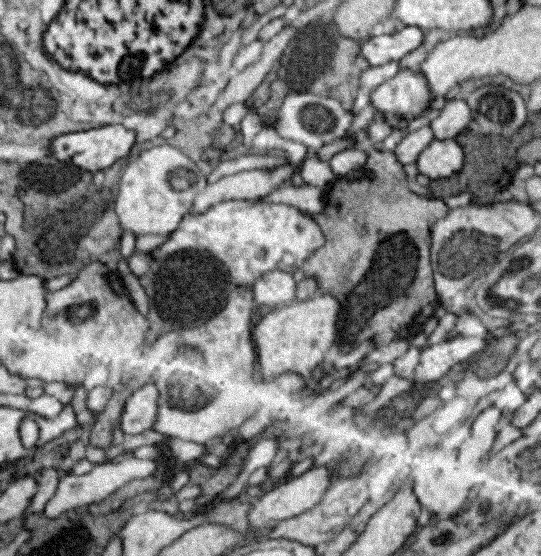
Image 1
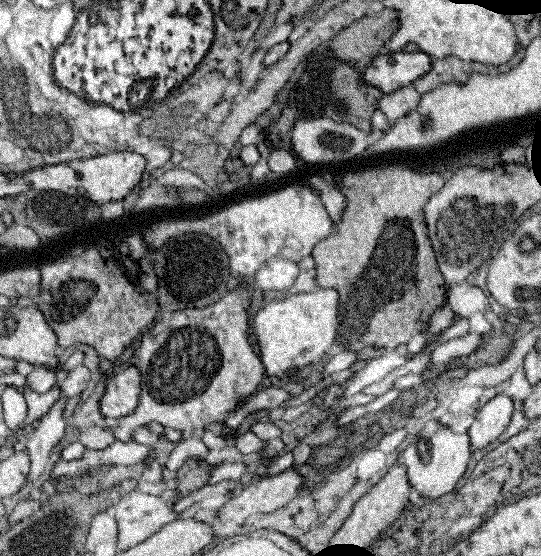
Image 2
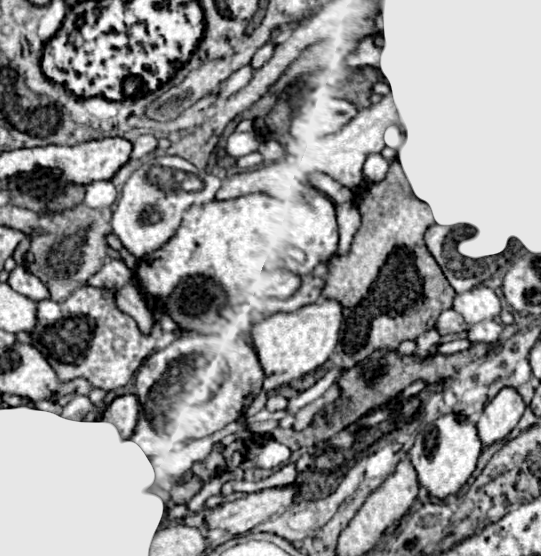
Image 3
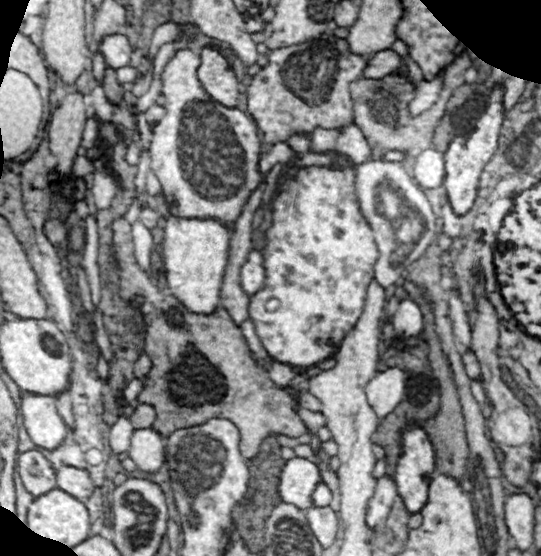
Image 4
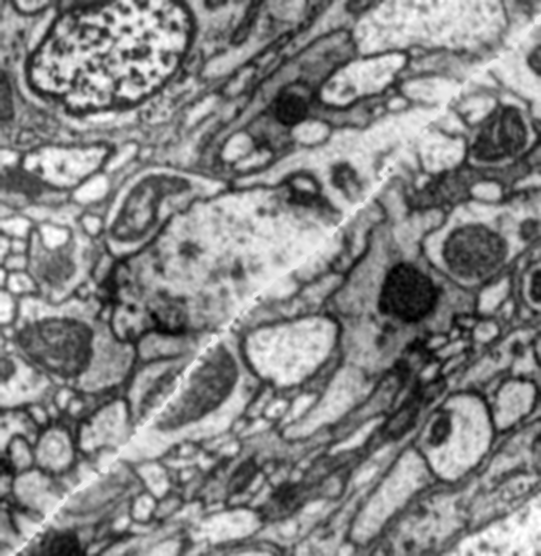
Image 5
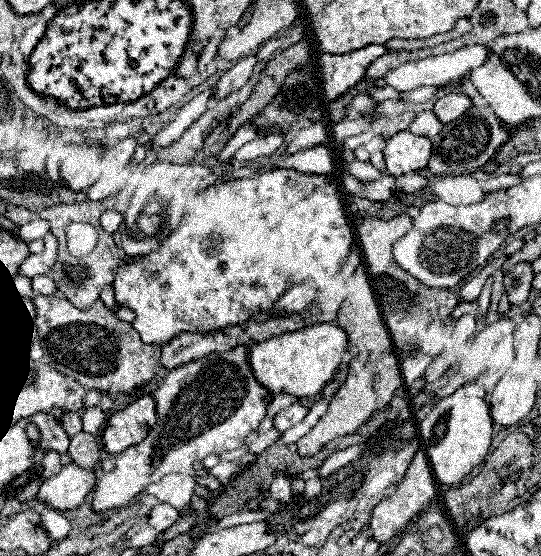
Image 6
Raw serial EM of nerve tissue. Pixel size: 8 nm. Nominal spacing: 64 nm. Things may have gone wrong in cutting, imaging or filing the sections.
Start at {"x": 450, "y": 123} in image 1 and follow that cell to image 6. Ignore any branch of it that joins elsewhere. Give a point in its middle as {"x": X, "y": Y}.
{"x": 450, "y": 108}

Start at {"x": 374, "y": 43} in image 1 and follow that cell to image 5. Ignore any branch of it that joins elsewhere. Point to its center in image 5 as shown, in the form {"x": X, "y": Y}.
{"x": 360, "y": 78}

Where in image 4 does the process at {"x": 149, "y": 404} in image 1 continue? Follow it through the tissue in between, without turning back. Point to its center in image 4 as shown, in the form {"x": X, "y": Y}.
{"x": 215, "y": 74}

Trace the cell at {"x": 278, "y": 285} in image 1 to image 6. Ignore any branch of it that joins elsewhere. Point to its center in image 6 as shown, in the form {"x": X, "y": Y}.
{"x": 297, "y": 300}

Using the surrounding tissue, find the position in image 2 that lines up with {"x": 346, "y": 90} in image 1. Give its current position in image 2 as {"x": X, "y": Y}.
{"x": 360, "y": 112}

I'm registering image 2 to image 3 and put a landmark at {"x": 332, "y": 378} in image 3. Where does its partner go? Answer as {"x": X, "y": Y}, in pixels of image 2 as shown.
{"x": 326, "y": 373}

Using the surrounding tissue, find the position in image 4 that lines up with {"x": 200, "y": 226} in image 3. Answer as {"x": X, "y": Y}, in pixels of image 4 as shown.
{"x": 354, "y": 244}

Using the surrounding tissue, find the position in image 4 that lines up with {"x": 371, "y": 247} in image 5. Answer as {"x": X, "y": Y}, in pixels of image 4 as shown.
{"x": 249, "y": 372}

